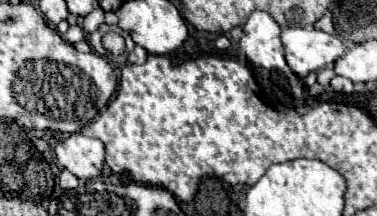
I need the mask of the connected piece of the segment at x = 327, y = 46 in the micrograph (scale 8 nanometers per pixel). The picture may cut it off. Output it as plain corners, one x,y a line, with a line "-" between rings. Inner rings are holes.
315,27
283,29
281,41
289,67
301,79
307,77
307,73
311,71
319,71
329,63
335,63
345,53
345,45
341,39

